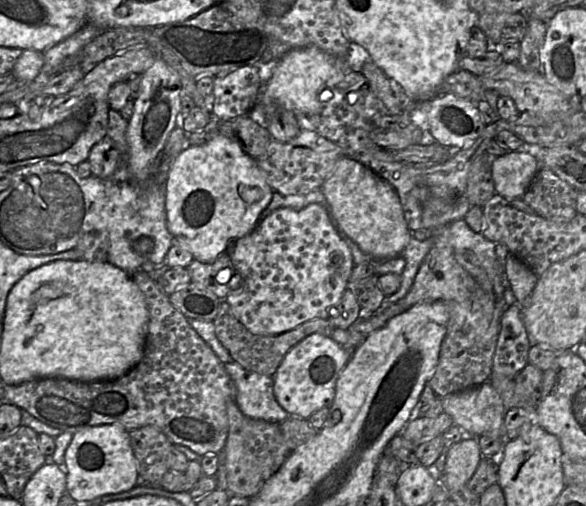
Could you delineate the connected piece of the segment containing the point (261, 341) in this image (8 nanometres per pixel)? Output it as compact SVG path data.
M220 300L217 316L213 320L215 334L233 361L246 370L273 376L286 353L299 341L310 334L319 333L331 337L335 326L328 319L312 319L298 327L278 335L262 336L251 333L234 315L230 304Z

